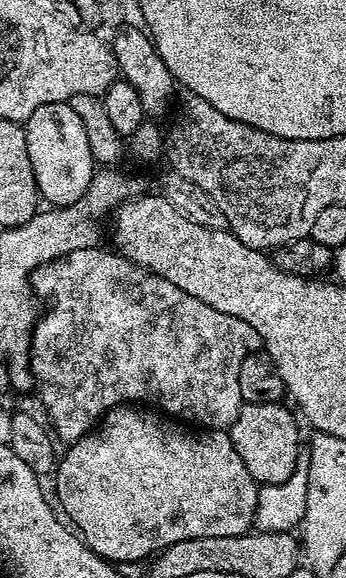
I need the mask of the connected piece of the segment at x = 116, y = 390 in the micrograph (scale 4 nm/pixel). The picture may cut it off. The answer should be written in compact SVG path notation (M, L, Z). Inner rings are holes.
M65 255L63 259L50 263L44 263L43 266L33 271L30 278L30 285L37 296L52 297L52 307L48 313L44 314L37 320L32 334L32 372L36 378L38 393L41 393L42 399L46 405L48 417L52 423L51 430L65 443L73 443L89 434L98 419L98 416L106 411L128 401L144 401L146 399L156 399L163 407L163 412L170 415L180 413L188 415L192 413L195 419L200 422L201 426L225 430L231 427L234 422L241 416L242 410L240 405L244 400L244 394L239 387L239 365L247 356L248 351L252 351L256 345L259 346L260 338L256 330L242 323L236 316L223 315L216 312L212 307L206 305L200 299L192 294L178 289L169 279L164 279L155 273L148 274L148 287L152 287L152 291L148 291L148 303L144 303L144 315L140 315L140 319L136 319L136 323L132 323L132 327L120 327L120 331L108 331L108 327L100 327L100 319L95 320L92 311L92 299L88 299L88 291L84 291L84 283L80 283L80 271L76 271L76 263L71 262L71 255Z

